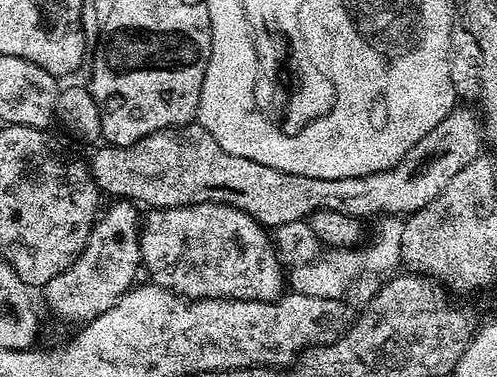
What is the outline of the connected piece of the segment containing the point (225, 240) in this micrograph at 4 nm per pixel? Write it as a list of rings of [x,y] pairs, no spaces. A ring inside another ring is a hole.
[[[221,202],[150,210],[140,228],[142,264],[148,274],[156,274],[153,283],[172,286],[172,292],[186,300],[266,300],[266,292],[258,290],[258,280],[260,270],[268,268],[272,250],[260,234],[261,228],[263,225],[248,213]],[[202,236],[208,242],[210,256],[184,258],[190,252],[198,254]]]

